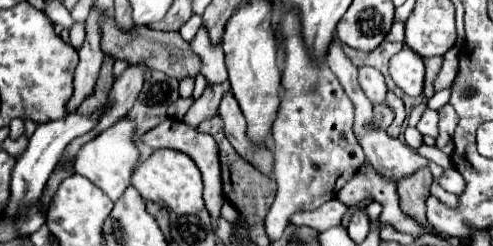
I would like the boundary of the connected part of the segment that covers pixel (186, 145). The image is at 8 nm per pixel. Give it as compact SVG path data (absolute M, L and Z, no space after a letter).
M167 118L165 124L159 124L157 128L153 128L151 132L147 132L147 136L143 136L143 142L149 144L151 148L173 148L173 150L179 150L179 152L185 152L187 156L193 158L193 162L197 164L197 168L201 170L203 174L203 184L205 184L205 192L203 192L203 198L205 198L205 208L209 210L211 214L211 220L219 220L221 216L221 206L225 202L223 198L223 192L221 192L221 178L219 178L219 156L217 156L217 144L211 136L187 126L185 122L177 122L173 118Z

